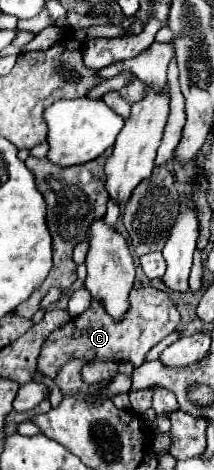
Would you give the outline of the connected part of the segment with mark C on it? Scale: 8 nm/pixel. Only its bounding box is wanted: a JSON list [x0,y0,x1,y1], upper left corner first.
[37,286,181,378]

